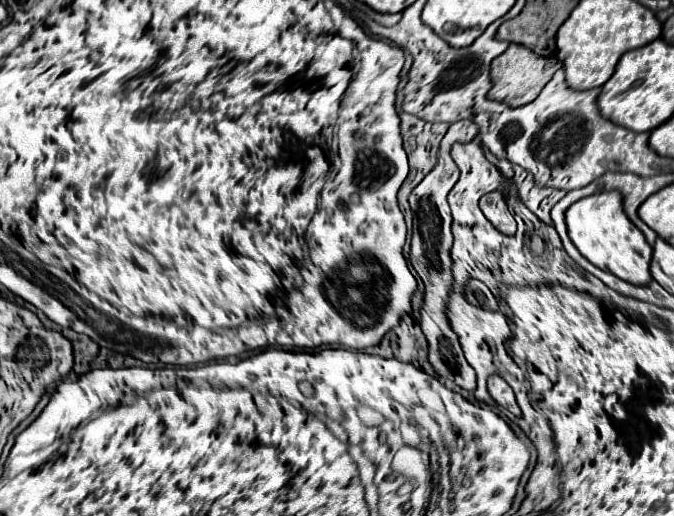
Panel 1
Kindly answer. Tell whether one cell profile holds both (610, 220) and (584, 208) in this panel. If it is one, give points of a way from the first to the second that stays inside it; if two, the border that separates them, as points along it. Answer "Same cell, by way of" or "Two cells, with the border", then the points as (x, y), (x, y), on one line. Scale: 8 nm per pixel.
Same cell, by way of (595, 214)

